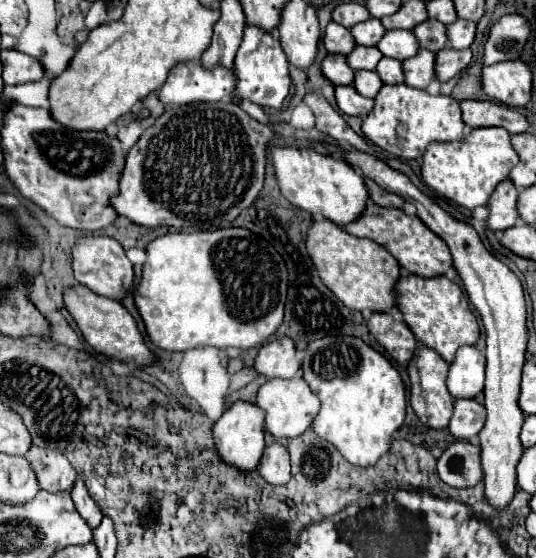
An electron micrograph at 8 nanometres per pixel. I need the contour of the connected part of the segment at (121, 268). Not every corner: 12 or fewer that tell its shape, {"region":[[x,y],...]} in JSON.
{"region":[[84,236],[74,278],[124,300],[134,268],[110,236]]}

